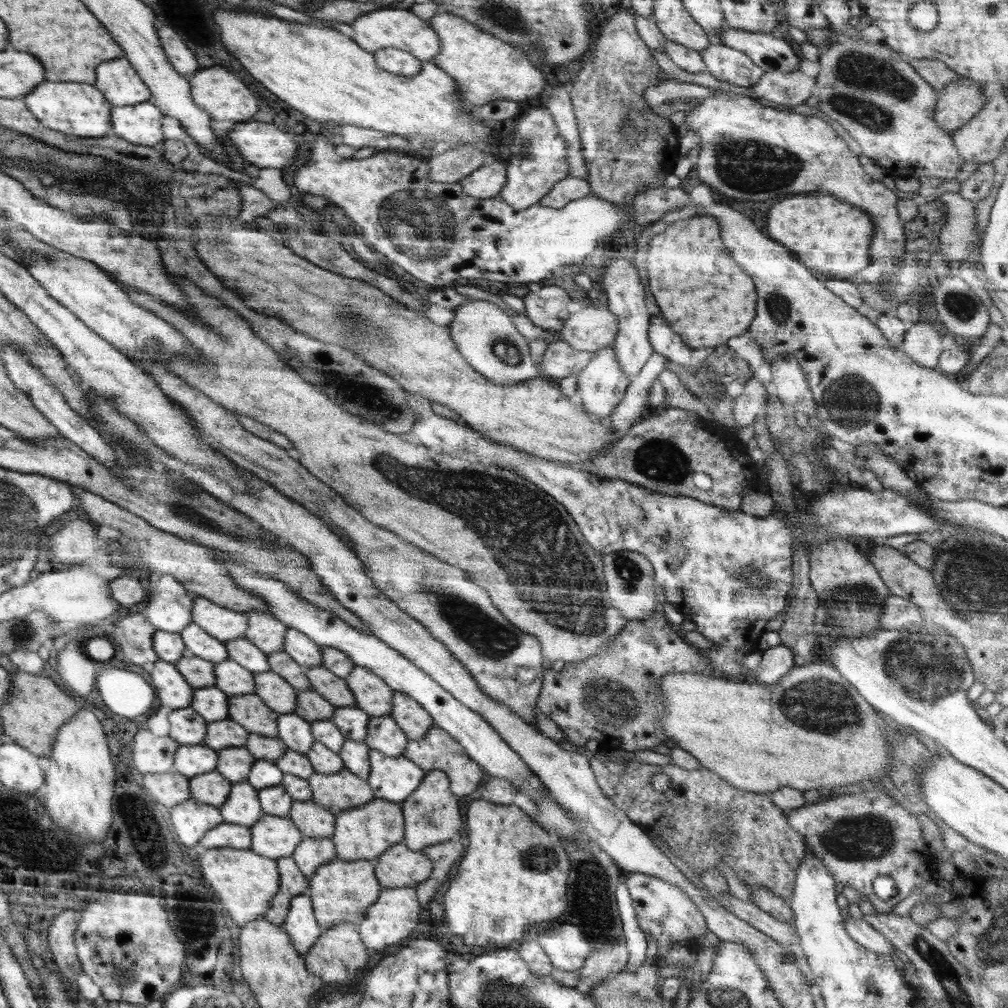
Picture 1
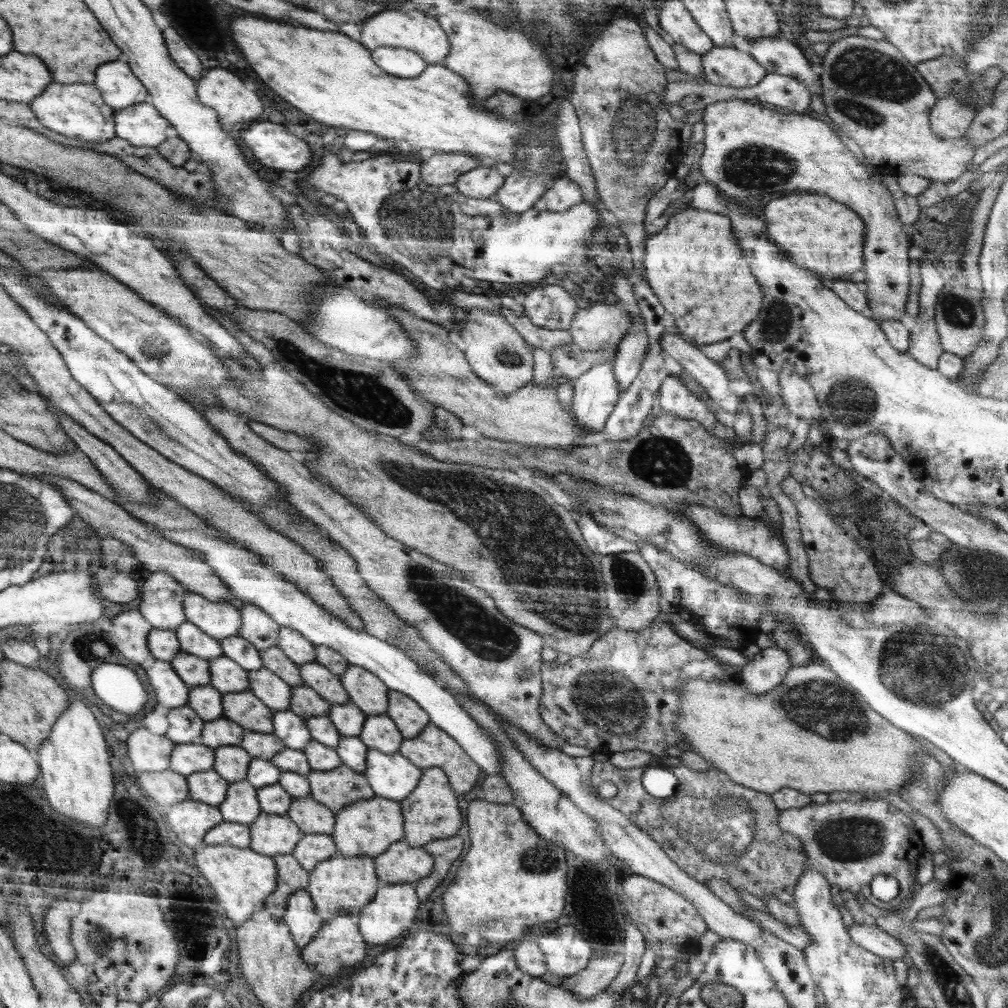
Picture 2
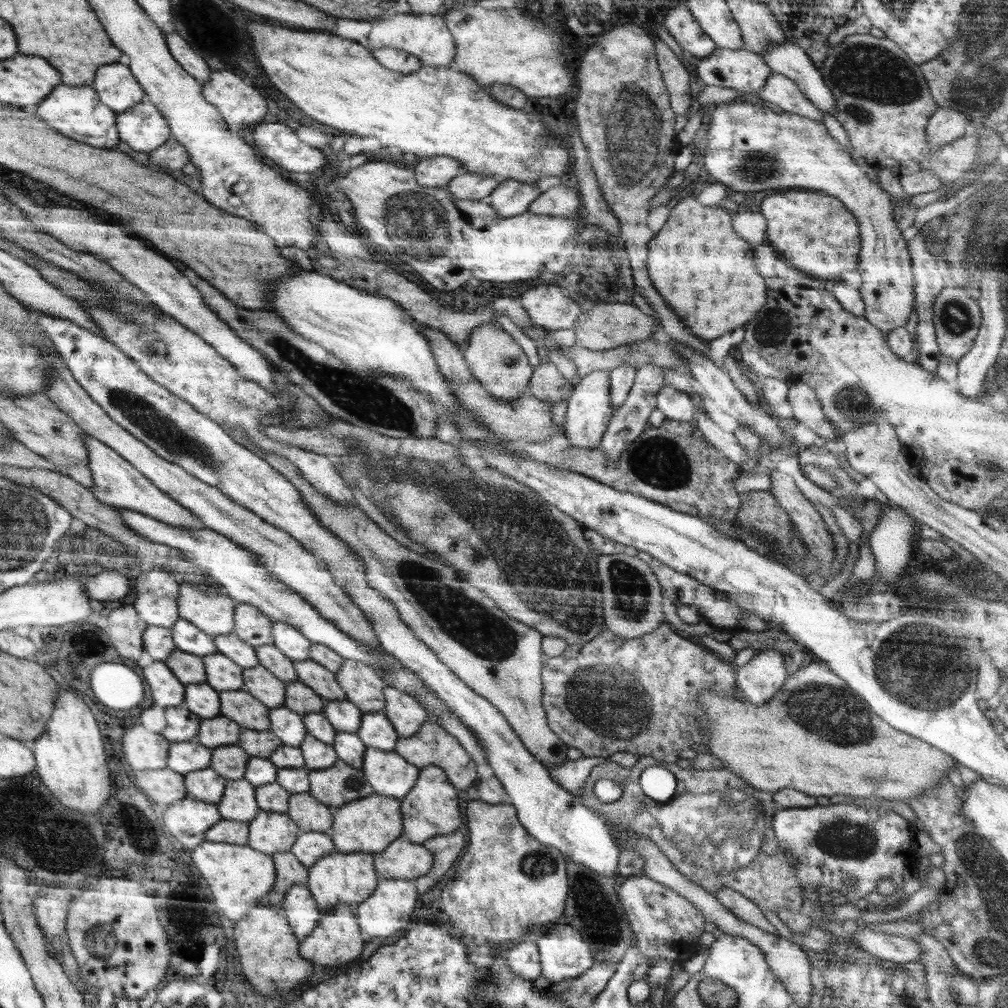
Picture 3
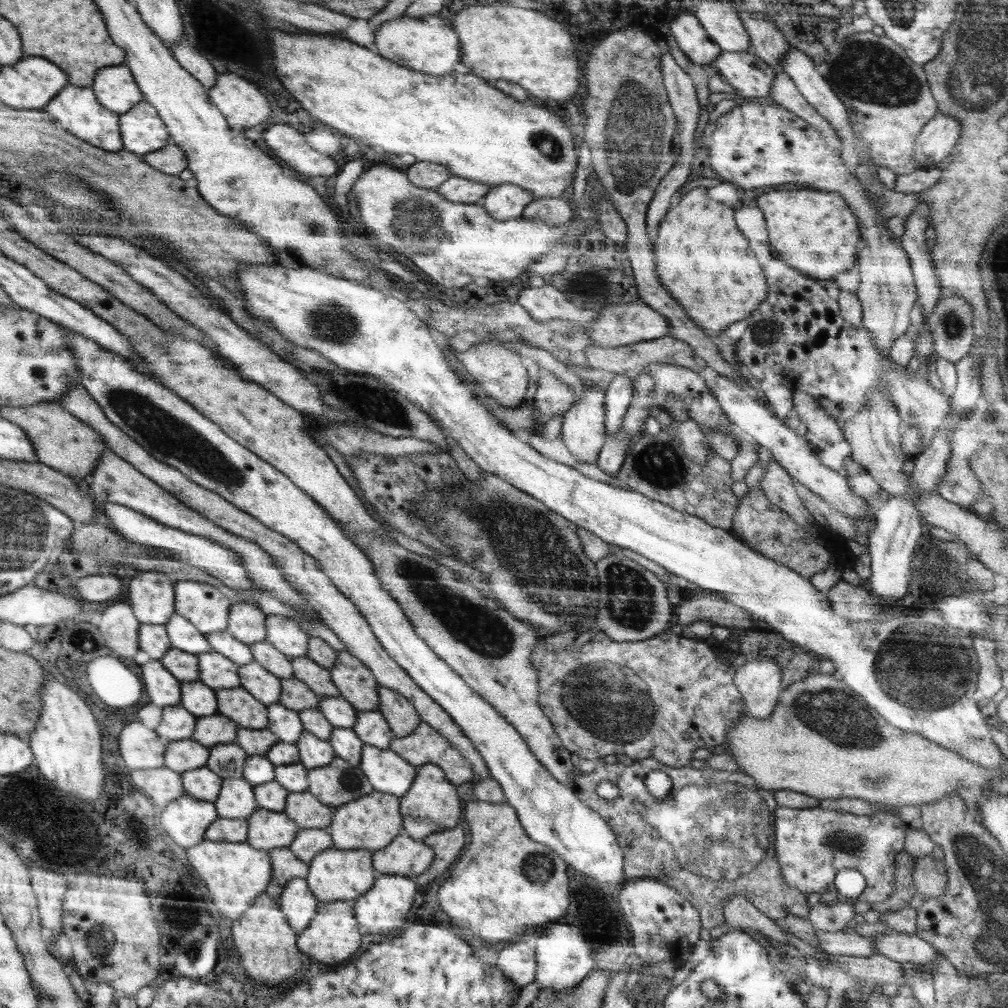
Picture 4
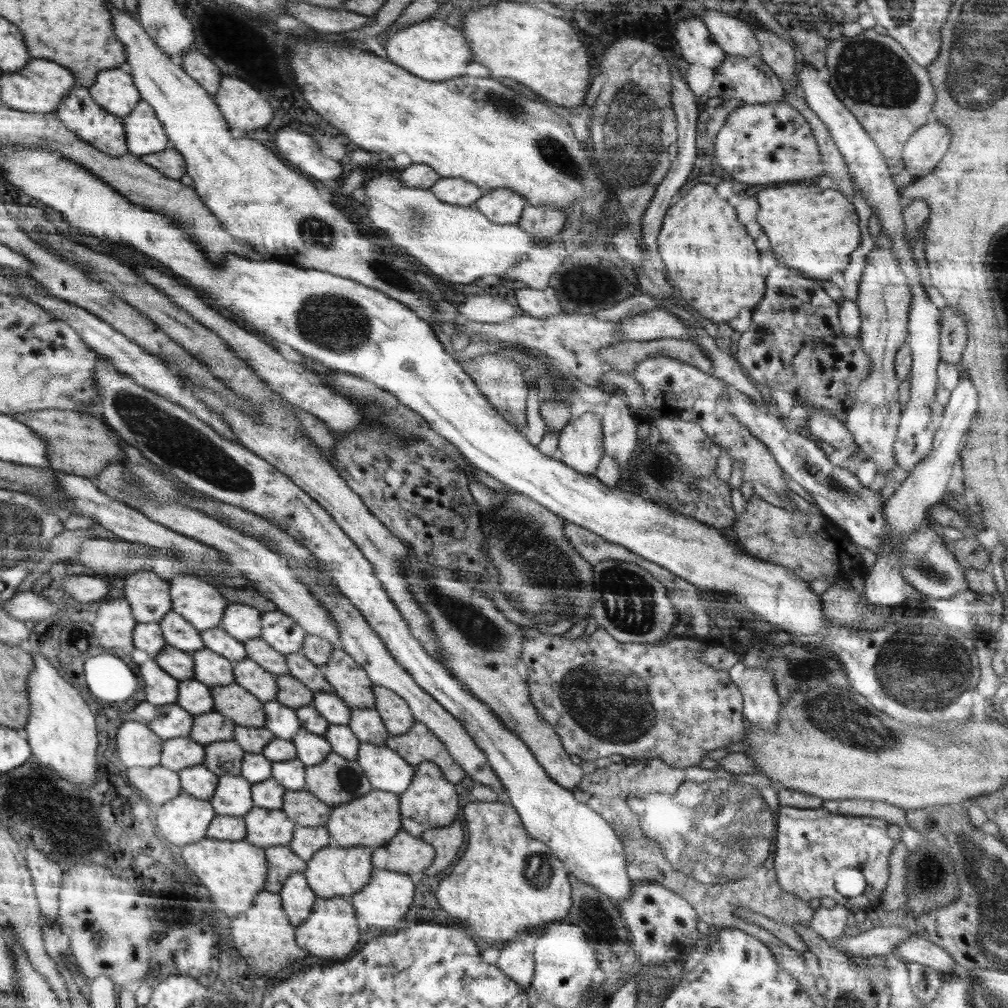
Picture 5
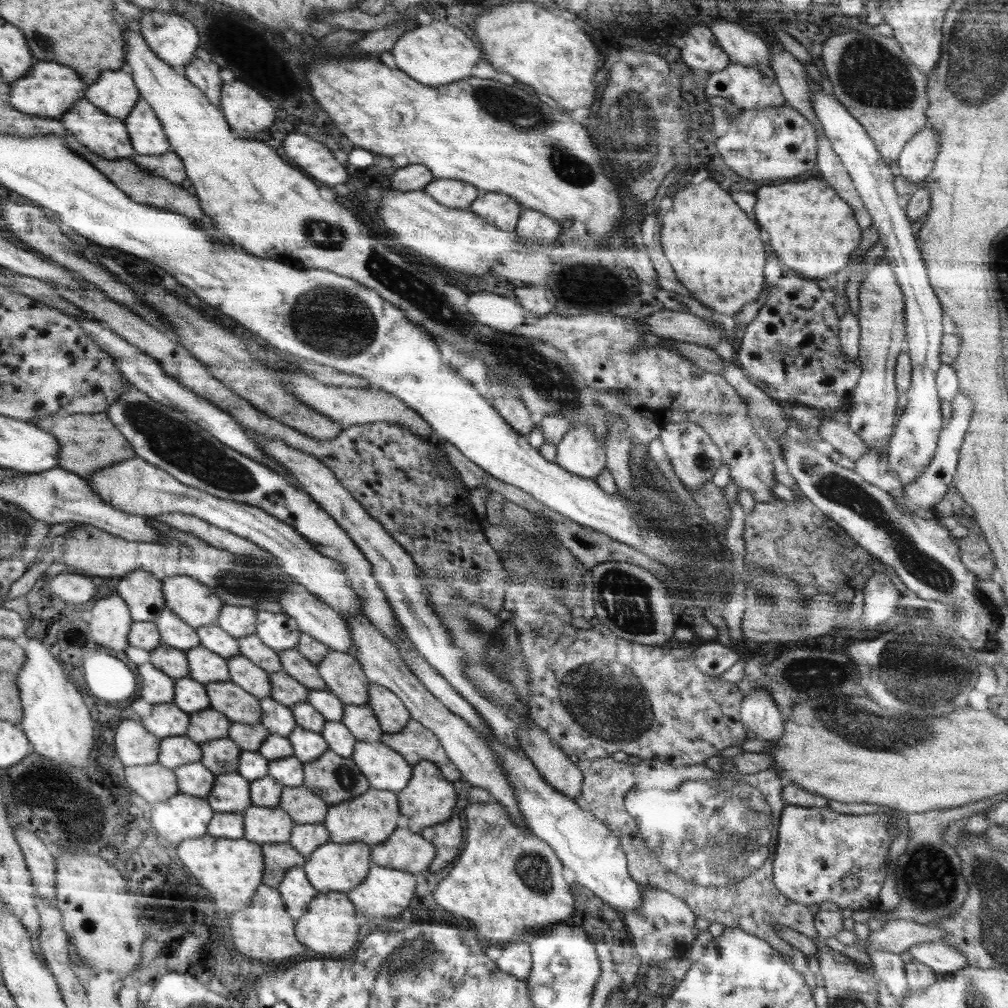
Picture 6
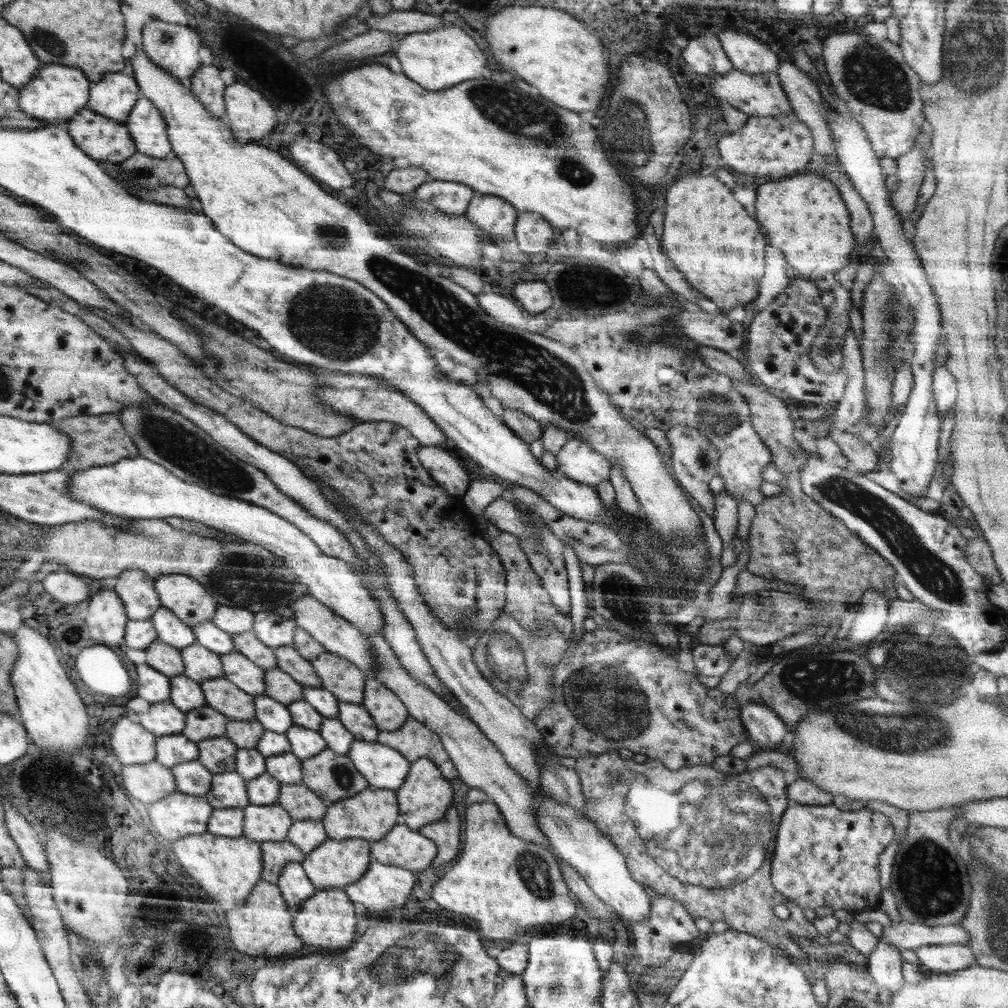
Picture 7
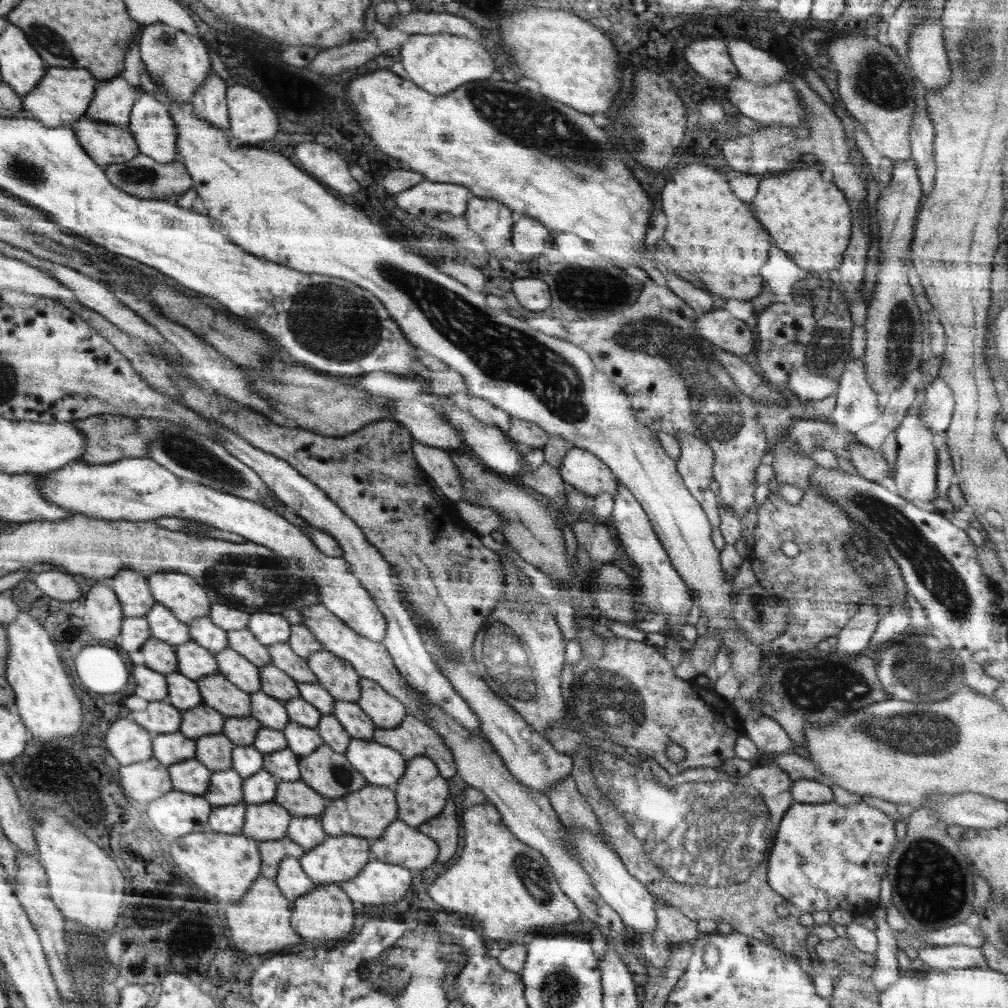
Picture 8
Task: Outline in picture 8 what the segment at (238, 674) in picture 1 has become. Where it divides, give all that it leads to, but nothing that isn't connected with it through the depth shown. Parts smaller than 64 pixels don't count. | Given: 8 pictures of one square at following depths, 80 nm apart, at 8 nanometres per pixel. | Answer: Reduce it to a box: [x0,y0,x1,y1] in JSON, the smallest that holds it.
[176,640,220,681]

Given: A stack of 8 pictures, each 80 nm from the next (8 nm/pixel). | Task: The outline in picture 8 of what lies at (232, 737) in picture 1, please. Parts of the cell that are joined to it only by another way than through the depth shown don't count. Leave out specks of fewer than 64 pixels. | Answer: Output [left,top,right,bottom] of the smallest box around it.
[179,704,226,740]

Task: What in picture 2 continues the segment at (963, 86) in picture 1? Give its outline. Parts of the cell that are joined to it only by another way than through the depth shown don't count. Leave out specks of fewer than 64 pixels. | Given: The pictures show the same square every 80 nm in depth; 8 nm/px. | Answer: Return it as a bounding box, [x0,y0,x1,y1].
[929,98,976,139]

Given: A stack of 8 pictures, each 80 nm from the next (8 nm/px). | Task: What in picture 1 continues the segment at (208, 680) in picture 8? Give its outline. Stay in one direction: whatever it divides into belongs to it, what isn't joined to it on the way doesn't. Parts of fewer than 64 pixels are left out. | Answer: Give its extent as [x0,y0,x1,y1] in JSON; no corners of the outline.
[228,693,279,738]

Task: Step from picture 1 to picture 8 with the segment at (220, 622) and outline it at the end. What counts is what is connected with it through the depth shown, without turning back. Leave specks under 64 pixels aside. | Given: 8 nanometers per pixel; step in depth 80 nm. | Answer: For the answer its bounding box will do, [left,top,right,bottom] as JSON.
[148,572,210,626]

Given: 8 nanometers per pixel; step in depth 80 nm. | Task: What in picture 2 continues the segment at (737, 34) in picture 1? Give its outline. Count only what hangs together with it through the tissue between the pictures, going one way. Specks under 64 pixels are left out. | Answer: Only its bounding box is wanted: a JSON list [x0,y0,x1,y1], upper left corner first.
[748,36,822,98]

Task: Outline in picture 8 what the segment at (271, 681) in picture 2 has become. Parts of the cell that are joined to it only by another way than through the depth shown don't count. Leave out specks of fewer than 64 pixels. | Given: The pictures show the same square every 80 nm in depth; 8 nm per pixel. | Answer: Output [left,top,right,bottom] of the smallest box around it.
[216,647,261,694]

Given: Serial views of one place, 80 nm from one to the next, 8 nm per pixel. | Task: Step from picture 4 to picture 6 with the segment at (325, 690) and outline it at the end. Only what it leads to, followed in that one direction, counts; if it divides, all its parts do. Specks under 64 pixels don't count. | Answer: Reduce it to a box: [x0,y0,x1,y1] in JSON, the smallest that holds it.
[278,648,327,690]

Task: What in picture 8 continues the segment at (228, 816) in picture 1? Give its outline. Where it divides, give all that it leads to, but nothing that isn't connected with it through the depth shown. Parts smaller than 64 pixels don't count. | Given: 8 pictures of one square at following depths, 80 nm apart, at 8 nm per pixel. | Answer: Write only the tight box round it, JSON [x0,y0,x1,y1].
[203,768,244,806]

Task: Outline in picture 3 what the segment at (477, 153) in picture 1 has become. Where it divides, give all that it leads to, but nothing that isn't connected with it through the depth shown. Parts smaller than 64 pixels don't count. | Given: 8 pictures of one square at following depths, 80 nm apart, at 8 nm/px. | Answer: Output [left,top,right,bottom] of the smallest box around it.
[413,156,465,188]

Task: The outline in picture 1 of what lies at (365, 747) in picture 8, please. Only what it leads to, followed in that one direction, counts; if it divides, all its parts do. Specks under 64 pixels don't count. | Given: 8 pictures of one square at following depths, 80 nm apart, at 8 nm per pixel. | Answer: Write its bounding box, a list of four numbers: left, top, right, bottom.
[368,749,426,803]

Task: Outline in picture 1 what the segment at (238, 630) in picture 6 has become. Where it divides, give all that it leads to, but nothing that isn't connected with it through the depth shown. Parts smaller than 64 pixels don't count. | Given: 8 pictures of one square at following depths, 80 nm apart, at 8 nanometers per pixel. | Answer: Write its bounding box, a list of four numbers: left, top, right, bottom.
[244,610,287,655]

